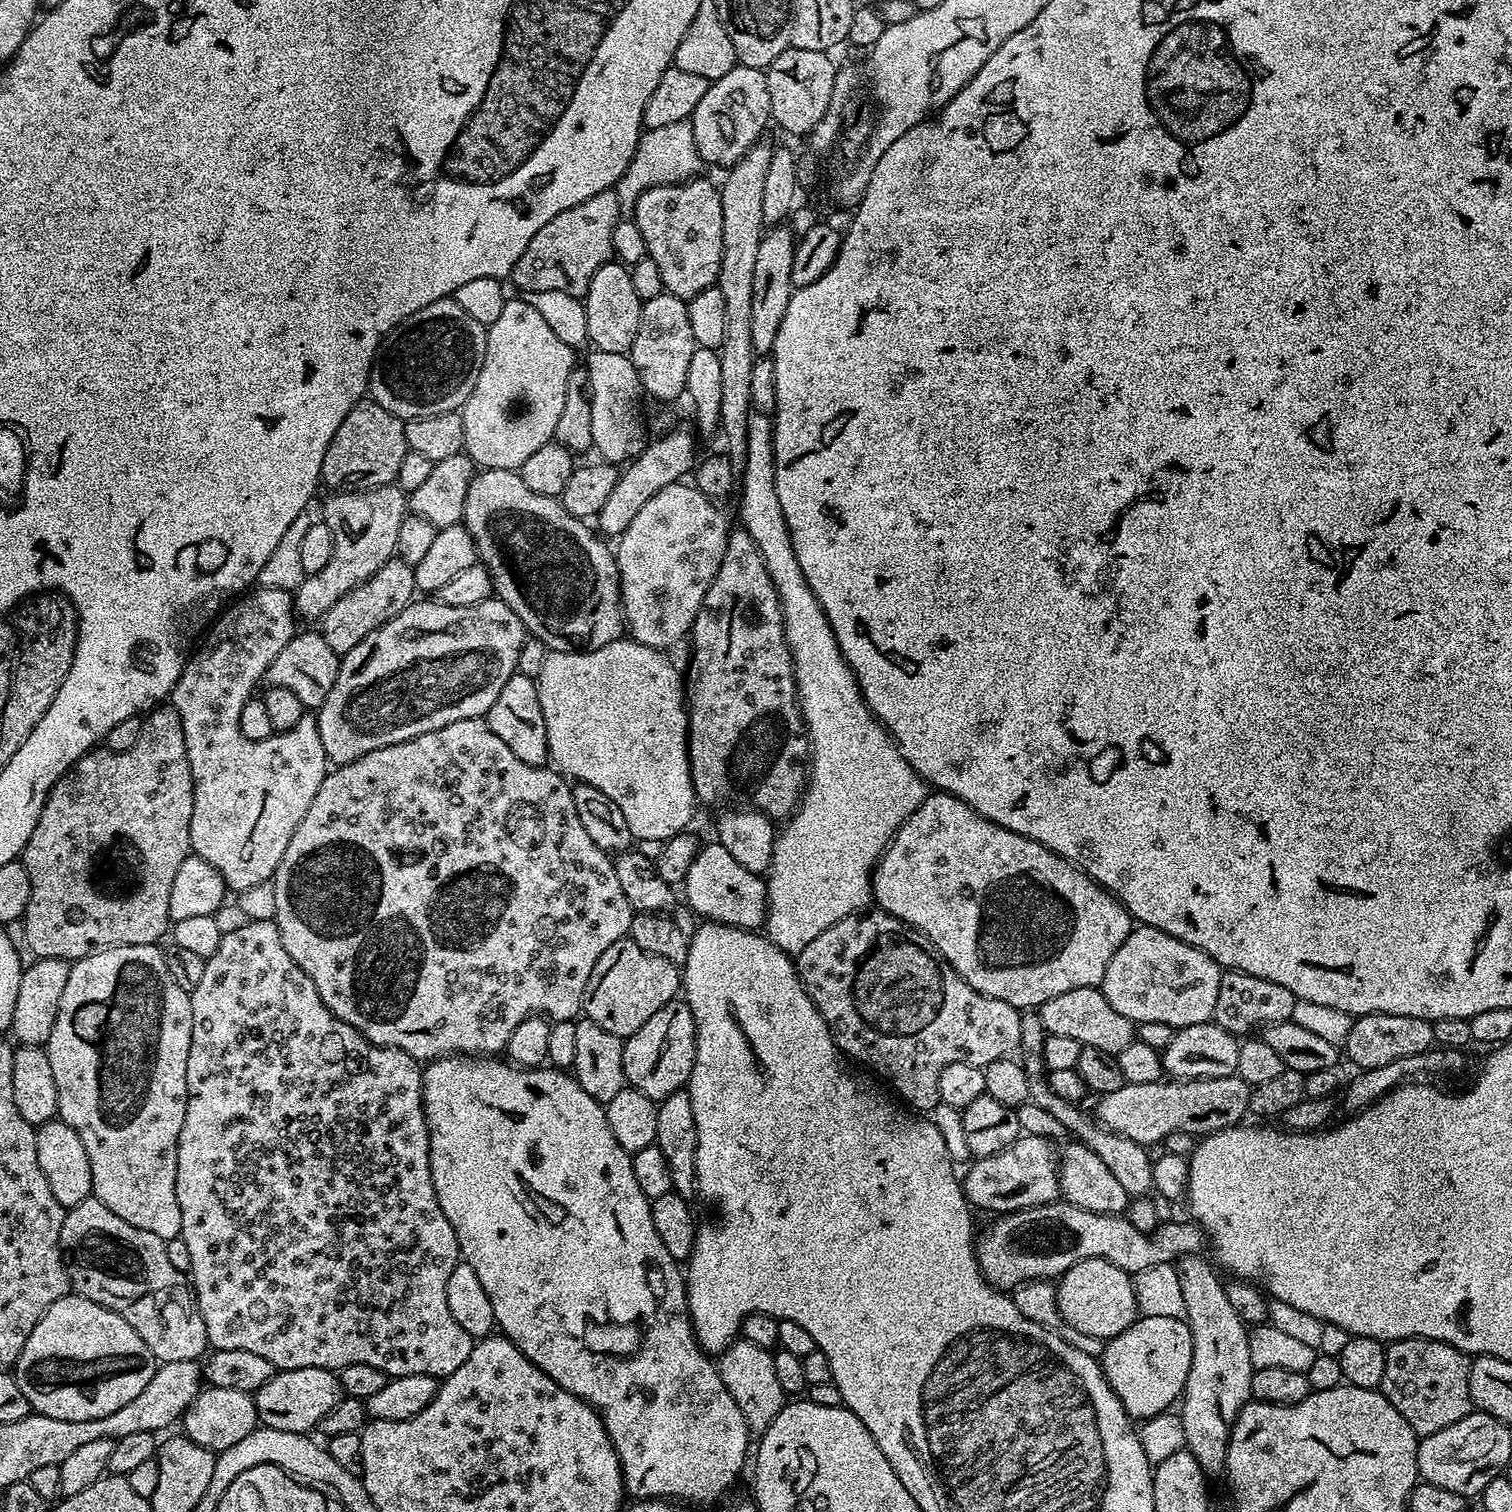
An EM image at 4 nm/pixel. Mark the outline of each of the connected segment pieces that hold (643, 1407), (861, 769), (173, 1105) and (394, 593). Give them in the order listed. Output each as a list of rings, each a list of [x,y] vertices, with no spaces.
[[[453,1054],[431,1061],[423,1069],[422,1075],[422,1107],[430,1136],[430,1174],[434,1194],[440,1201],[442,1214],[446,1214],[446,1222],[454,1226],[463,1263],[474,1266],[474,1274],[478,1274],[478,1282],[482,1282],[490,1298],[490,1306],[494,1306],[499,1331],[516,1344],[518,1350],[522,1350],[526,1358],[534,1362],[534,1366],[554,1378],[562,1390],[570,1390],[570,1394],[582,1398],[599,1412],[620,1459],[624,1491],[633,1501],[670,1500],[688,1506],[715,1505],[721,1499],[719,1496],[730,1491],[732,1483],[739,1478],[744,1459],[747,1456],[749,1459],[748,1423],[746,1418],[742,1418],[742,1410],[738,1410],[738,1402],[730,1398],[730,1390],[726,1390],[722,1382],[717,1361],[696,1341],[688,1313],[685,1273],[678,1261],[670,1258],[670,1250],[662,1246],[662,1238],[658,1238],[658,1230],[654,1230],[654,1218],[650,1218],[652,1205],[634,1179],[630,1153],[614,1138],[614,1132],[607,1122],[605,1105],[590,1098],[575,1075],[553,1066],[522,1068],[504,1058]]]
[[[755,411],[748,419],[748,453],[738,496],[740,492],[744,499],[744,505],[740,508],[744,515],[742,526],[754,538],[766,562],[766,570],[778,590],[778,598],[784,611],[784,637],[792,651],[792,665],[796,667],[796,695],[800,701],[800,713],[804,715],[804,727],[810,745],[810,779],[796,811],[783,825],[785,828],[779,829],[774,842],[772,864],[766,873],[766,935],[783,952],[799,954],[807,944],[814,942],[814,938],[818,938],[818,934],[822,934],[822,930],[869,907],[872,900],[872,874],[880,863],[884,849],[892,843],[892,837],[906,822],[906,818],[910,818],[910,814],[914,814],[914,810],[918,810],[918,806],[924,801],[926,785],[900,753],[896,741],[868,708],[864,695],[860,693],[856,676],[838,646],[834,630],[818,598],[810,590],[802,574],[802,566],[798,566],[798,558],[794,558],[782,505],[778,502],[776,493],[772,422],[771,415]]]
[[[131,944],[104,948],[75,961],[58,1003],[54,1030],[46,1051],[58,1086],[58,1116],[82,1138],[90,1158],[92,1196],[101,1200],[122,1222],[150,1230],[169,1241],[182,1230],[178,1210],[178,1134],[186,1118],[186,1058],[192,1045],[192,1011],[189,992],[174,982],[166,966],[164,948],[156,944]]]
[[[393,558],[383,564],[365,584],[347,592],[330,608],[322,618],[320,631],[326,644],[333,652],[343,656],[368,636],[374,629],[380,628],[396,617],[416,596],[415,569],[399,558]]]

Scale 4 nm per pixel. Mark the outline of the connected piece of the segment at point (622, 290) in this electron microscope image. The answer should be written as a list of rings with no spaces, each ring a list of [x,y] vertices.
[[[609,262],[590,278],[588,291],[582,297],[586,312],[586,330],[591,347],[598,351],[627,353],[638,332],[642,301],[634,292],[631,271],[623,263]]]

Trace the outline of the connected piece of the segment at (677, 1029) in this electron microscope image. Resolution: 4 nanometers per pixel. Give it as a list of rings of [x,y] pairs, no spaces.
[[[680,998],[666,1002],[636,1032],[624,1040],[625,1081],[645,1096],[659,1102],[681,1091],[688,1083],[696,1057],[696,1023],[690,1006]]]

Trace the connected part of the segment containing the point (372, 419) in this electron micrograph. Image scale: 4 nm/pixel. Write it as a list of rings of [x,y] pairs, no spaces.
[[[363,400],[346,414],[330,440],[323,455],[321,481],[328,484],[329,489],[341,491],[363,491],[391,484],[408,452],[405,421],[378,406],[376,401]]]

